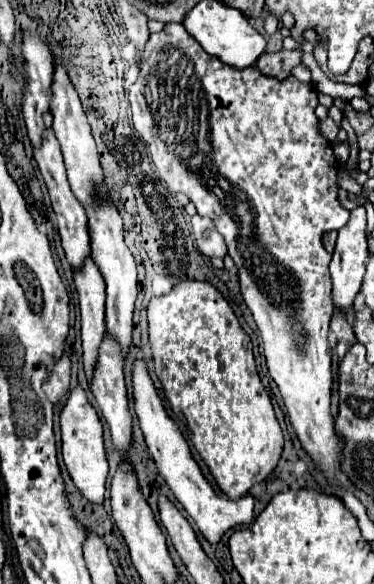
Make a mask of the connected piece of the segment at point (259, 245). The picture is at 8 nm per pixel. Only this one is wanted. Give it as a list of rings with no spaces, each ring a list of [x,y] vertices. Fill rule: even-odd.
[[[167,24],[161,32],[155,32],[149,36],[143,56],[139,60],[139,76],[141,76],[141,84],[145,84],[145,80],[149,80],[151,84],[161,84],[161,102],[157,102],[155,112],[151,112],[149,108],[141,108],[141,104],[145,104],[145,96],[141,96],[141,88],[137,88],[137,116],[131,116],[133,128],[137,134],[143,136],[143,142],[149,146],[153,164],[159,168],[161,176],[165,176],[169,190],[173,192],[183,192],[189,196],[189,200],[195,204],[197,214],[201,216],[209,216],[213,218],[217,230],[221,232],[221,236],[225,238],[227,244],[227,252],[233,258],[237,270],[239,270],[239,286],[241,286],[241,294],[243,300],[247,304],[247,308],[253,314],[253,320],[259,328],[261,340],[263,340],[263,354],[265,354],[265,362],[267,362],[267,370],[269,376],[275,380],[275,384],[279,386],[279,392],[283,396],[283,404],[287,408],[289,420],[295,428],[295,434],[301,442],[301,446],[307,450],[307,454],[315,460],[315,464],[323,470],[325,478],[331,484],[343,484],[341,478],[341,440],[335,434],[333,428],[333,416],[331,416],[331,384],[333,384],[333,376],[331,376],[331,354],[329,354],[329,344],[327,344],[327,334],[329,334],[329,320],[333,314],[333,300],[331,300],[331,276],[329,276],[329,260],[331,254],[323,248],[321,244],[321,236],[329,230],[337,230],[341,228],[347,220],[349,220],[349,210],[345,210],[339,202],[337,202],[337,160],[333,154],[331,144],[319,134],[317,130],[317,116],[315,116],[315,108],[317,108],[317,90],[313,84],[305,84],[299,82],[295,76],[287,76],[283,82],[263,76],[255,66],[245,68],[245,70],[235,70],[227,64],[221,64],[221,60],[209,56],[201,44],[197,44],[197,40],[193,40],[193,36],[189,36],[189,32],[185,32],[183,24]],[[161,52],[165,52],[165,70],[157,68],[157,60],[161,60]],[[205,134],[205,160],[201,162],[199,170],[191,170],[189,160],[183,158],[183,148],[187,146],[197,146],[197,140],[191,140],[193,136],[203,136]]]

